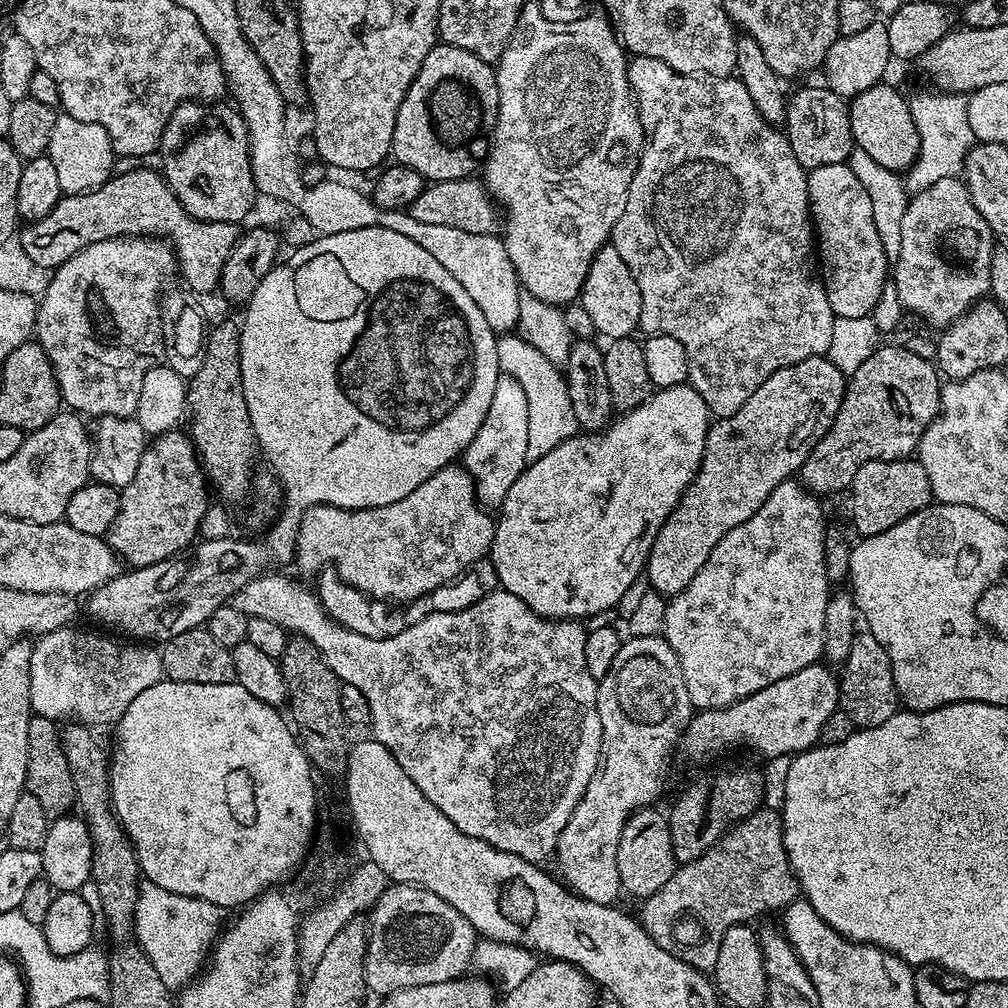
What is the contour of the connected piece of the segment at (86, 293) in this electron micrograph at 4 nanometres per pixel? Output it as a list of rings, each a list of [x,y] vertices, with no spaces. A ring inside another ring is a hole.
[[[119,236],[113,240],[94,242],[90,246],[86,246],[86,250],[74,254],[74,258],[62,262],[59,268],[51,273],[52,281],[45,286],[44,297],[41,295],[36,305],[34,339],[37,344],[42,346],[42,350],[46,350],[60,387],[61,401],[71,411],[84,418],[89,418],[88,416],[94,416],[93,418],[103,416],[135,417],[138,406],[138,390],[142,390],[142,378],[146,378],[148,371],[164,360],[164,335],[160,329],[160,297],[166,288],[164,283],[171,276],[175,277],[177,272],[176,253],[173,252],[172,246],[167,240],[150,236]]]

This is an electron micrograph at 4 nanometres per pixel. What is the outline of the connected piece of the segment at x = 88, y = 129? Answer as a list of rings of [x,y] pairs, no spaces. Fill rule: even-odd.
[[[57,115],[46,154],[50,162],[54,162],[61,193],[69,196],[80,196],[83,192],[101,188],[114,175],[114,153],[110,134],[106,134],[106,130],[102,130],[102,126],[94,122],[78,122],[78,118],[73,116]]]

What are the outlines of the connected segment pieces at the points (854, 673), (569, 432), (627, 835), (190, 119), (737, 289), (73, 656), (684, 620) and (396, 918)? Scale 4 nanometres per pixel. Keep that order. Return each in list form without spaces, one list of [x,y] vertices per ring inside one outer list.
[[[857,631],[850,646],[850,654],[844,659],[842,671],[838,676],[840,708],[855,722],[857,729],[882,726],[886,718],[897,712],[900,695],[896,693],[894,686],[894,670],[890,666],[890,654],[886,654],[882,642],[878,642],[878,638],[874,638],[872,632]]]
[[[517,334],[501,335],[496,345],[501,373],[515,378],[522,390],[526,390],[526,402],[530,405],[529,453],[541,456],[554,450],[554,446],[562,446],[562,442],[566,442],[571,436],[577,435],[578,427],[567,393],[565,373],[546,358],[542,351],[535,349],[530,342],[524,341]]]
[[[655,807],[639,808],[633,812],[622,830],[622,842],[618,842],[618,878],[621,889],[632,896],[647,898],[658,894],[678,867],[674,858],[674,842],[670,838],[668,817]]]
[[[195,100],[179,104],[166,122],[166,130],[160,139],[159,156],[164,163],[162,175],[168,182],[168,189],[178,198],[186,214],[206,222],[230,222],[235,225],[251,217],[258,193],[251,172],[248,127],[235,107],[227,108],[224,102],[211,104]]]
[[[633,55],[628,62],[628,81],[632,95],[636,98],[636,108],[640,111],[640,121],[644,127],[644,148],[640,152],[640,168],[628,187],[626,206],[614,226],[610,242],[618,254],[630,266],[634,282],[642,294],[642,314],[639,331],[645,337],[669,336],[678,338],[686,346],[688,359],[688,383],[706,402],[713,417],[734,414],[774,374],[786,366],[794,366],[811,356],[827,353],[833,333],[834,320],[824,281],[818,271],[818,256],[814,251],[814,225],[808,210],[808,172],[794,158],[792,141],[783,131],[777,130],[764,120],[758,112],[746,86],[738,78],[711,79],[703,75],[688,76],[672,69],[658,58]]]
[[[76,627],[48,632],[33,643],[30,660],[32,711],[53,722],[67,718],[89,726],[115,725],[142,690],[150,690],[150,686],[165,679],[162,658],[151,643],[125,642],[111,635],[83,632]]]
[[[799,479],[784,480],[756,513],[714,546],[706,566],[694,574],[694,582],[667,601],[662,635],[678,654],[693,709],[724,708],[823,657],[830,583],[824,553],[826,517],[819,503]]]
[[[389,883],[388,889],[378,898],[378,902],[370,909],[372,921],[366,924],[368,933],[368,949],[364,963],[364,977],[369,993],[383,998],[393,996],[398,990],[406,990],[410,986],[430,986],[434,982],[450,982],[461,979],[464,972],[472,964],[472,955],[476,952],[478,933],[472,929],[470,922],[446,898],[438,898],[417,884]]]

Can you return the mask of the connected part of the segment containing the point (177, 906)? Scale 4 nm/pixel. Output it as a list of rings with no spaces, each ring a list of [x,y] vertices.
[[[141,883],[139,890],[136,913],[141,917],[148,915],[148,924],[145,928],[143,925],[143,928],[137,933],[140,948],[148,955],[154,970],[158,970],[158,978],[162,978],[162,982],[166,984],[169,990],[183,989],[191,984],[205,967],[220,933],[225,927],[225,913],[218,906],[214,906],[202,898],[172,894],[170,890],[164,890],[162,886],[157,884]]]

